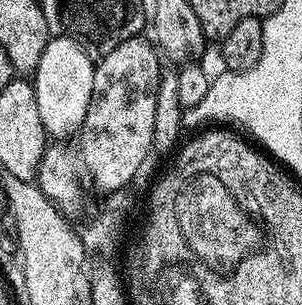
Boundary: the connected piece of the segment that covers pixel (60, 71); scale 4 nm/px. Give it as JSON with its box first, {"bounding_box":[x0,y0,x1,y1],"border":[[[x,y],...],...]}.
{"bounding_box":[34,34,94,137],"border":[[[67,34],[51,37],[46,50],[42,50],[42,58],[36,67],[34,87],[38,118],[42,118],[45,133],[49,137],[75,137],[86,118],[90,94],[94,90],[93,57],[84,51],[84,47],[77,40]]]}

